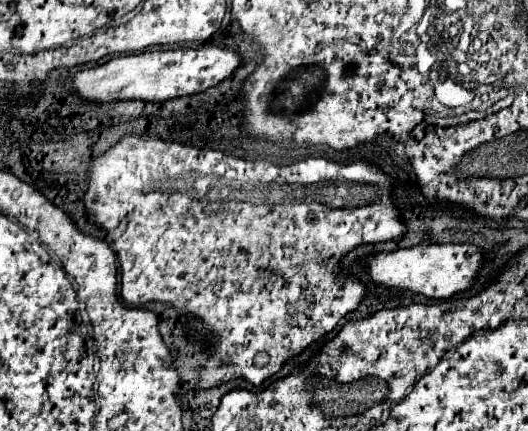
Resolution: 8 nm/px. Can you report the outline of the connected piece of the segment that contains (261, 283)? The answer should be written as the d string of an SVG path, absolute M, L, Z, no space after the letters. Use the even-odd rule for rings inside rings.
M125 136L117 146L95 158L91 164L91 176L89 176L89 190L85 194L85 206L89 214L95 218L99 226L105 226L109 238L115 244L115 252L121 264L121 296L129 304L145 304L151 300L163 300L171 302L177 310L183 314L193 314L193 322L200 322L208 333L217 334L218 342L214 346L213 355L207 358L205 372L201 374L201 388L211 388L219 382L227 382L233 378L245 378L251 384L259 386L265 378L273 376L283 362L287 362L291 356L299 354L305 346L319 340L323 334L331 332L337 322L351 310L359 306L359 300L365 296L365 288L355 278L335 278L335 274L325 276L321 274L321 256L339 256L347 250L359 246L359 244L375 244L375 242L387 242L393 238L399 238L405 232L405 226L399 222L399 212L395 210L391 202L391 180L381 174L375 166L365 162L353 162L349 166L339 166L324 158L309 157L303 162L281 166L269 163L265 160L248 160L245 158L231 158L223 152L215 150L195 150L189 146L163 142L159 138L147 138L147 136ZM273 242L279 248L283 246L297 246L297 250L267 250L267 246Z

